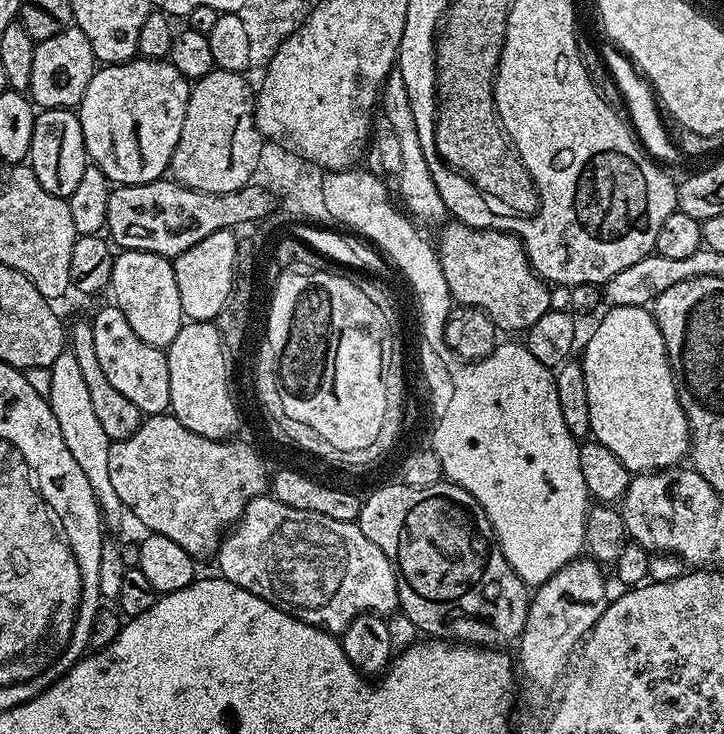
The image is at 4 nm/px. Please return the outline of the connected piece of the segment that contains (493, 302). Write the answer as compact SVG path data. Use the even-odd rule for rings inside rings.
M449 219L440 230L438 255L442 274L446 274L449 294L457 305L484 311L501 333L523 333L550 311L549 285L532 271L523 244L512 233L471 228L454 219Z

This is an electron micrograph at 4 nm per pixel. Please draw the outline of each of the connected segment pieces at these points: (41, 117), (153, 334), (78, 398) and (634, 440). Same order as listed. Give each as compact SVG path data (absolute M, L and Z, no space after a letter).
M46 108L37 111L35 117L27 163L32 165L38 182L42 182L42 190L50 190L55 196L72 196L82 174L90 166L79 115L70 108Z
M142 250L117 251L112 261L108 288L112 292L111 303L126 314L126 322L130 322L134 334L138 334L142 342L150 342L150 346L168 349L186 322L182 298L178 294L178 278L174 278L173 261Z
M70 350L58 354L58 358L54 358L47 376L46 399L52 407L54 418L58 418L58 427L62 430L62 439L66 441L70 455L74 457L74 462L78 462L82 474L86 474L86 482L90 482L97 501L104 502L104 499L114 497L114 486L110 486L110 446L112 441L102 430L98 417L94 415L94 405L90 402L86 382L82 379L82 369L78 366L78 358L74 358L74 354Z
M622 306L621 308L608 308L605 316L601 318L600 325L592 332L592 337L588 340L588 345L584 348L582 363L586 376L586 402L590 402L590 426L594 440L610 450L622 466L628 468L632 474L642 472L663 472L669 468L675 468L681 463L680 460L689 455L690 437L688 435L688 423L686 414L678 402L676 393L676 379L672 376L672 367L666 354L666 342L662 342L662 330L658 330L656 320L652 317L651 311L647 307L635 308L634 306Z

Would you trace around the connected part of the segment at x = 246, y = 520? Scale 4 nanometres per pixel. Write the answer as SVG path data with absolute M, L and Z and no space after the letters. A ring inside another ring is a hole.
M271 494L259 496L248 503L240 521L221 540L214 563L220 567L219 575L234 582L234 586L242 586L242 590L258 594L258 598L278 606L278 610L333 634L344 632L346 626L350 626L350 622L363 612L395 613L400 602L396 575L386 554L382 554L366 534L362 534L359 523L351 520L338 522L334 518L326 518L326 514L294 510L294 506L278 502Z

